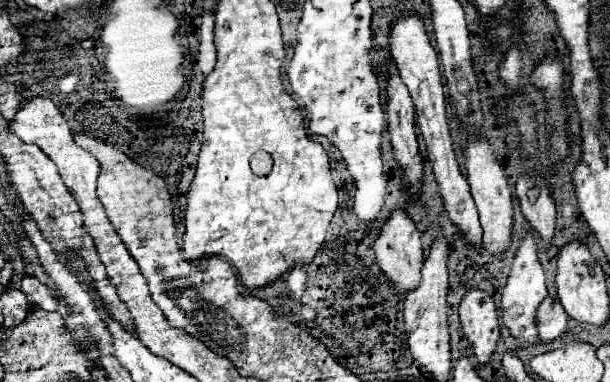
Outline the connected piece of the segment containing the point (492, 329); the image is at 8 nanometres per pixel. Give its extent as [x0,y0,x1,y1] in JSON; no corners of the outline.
[459,289,499,363]

